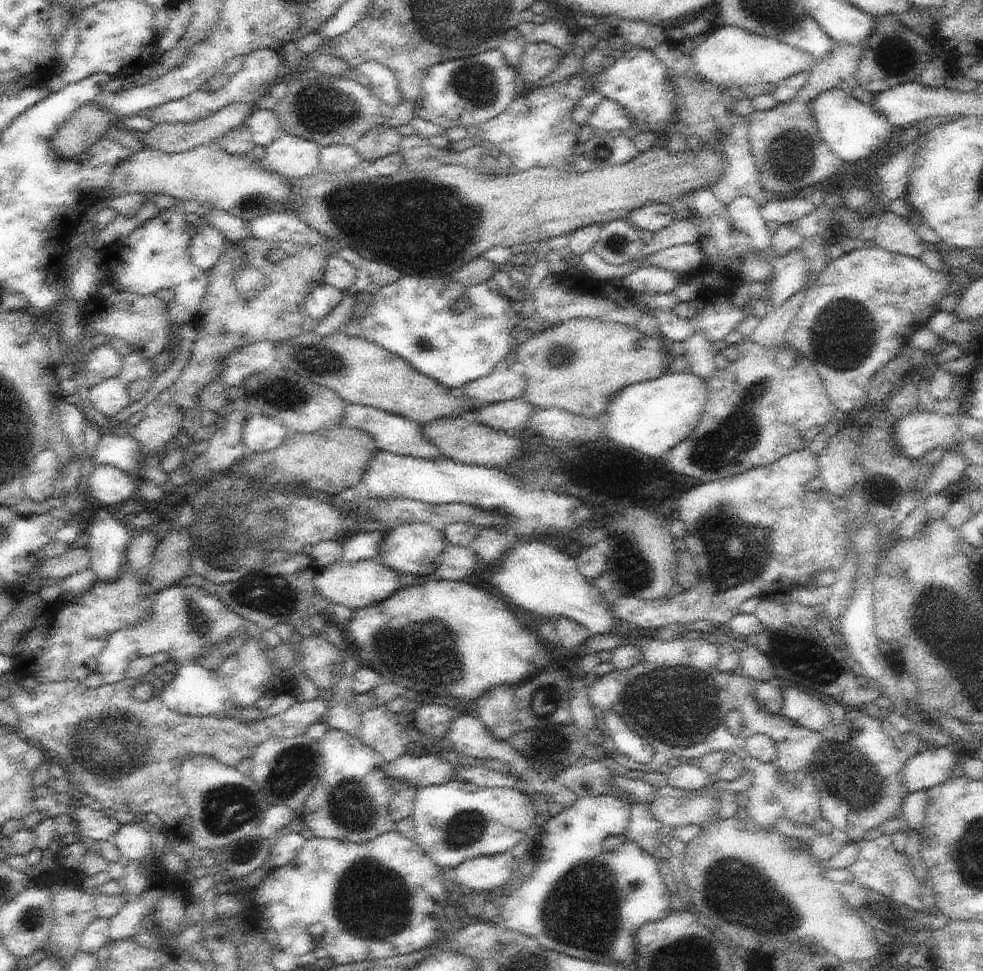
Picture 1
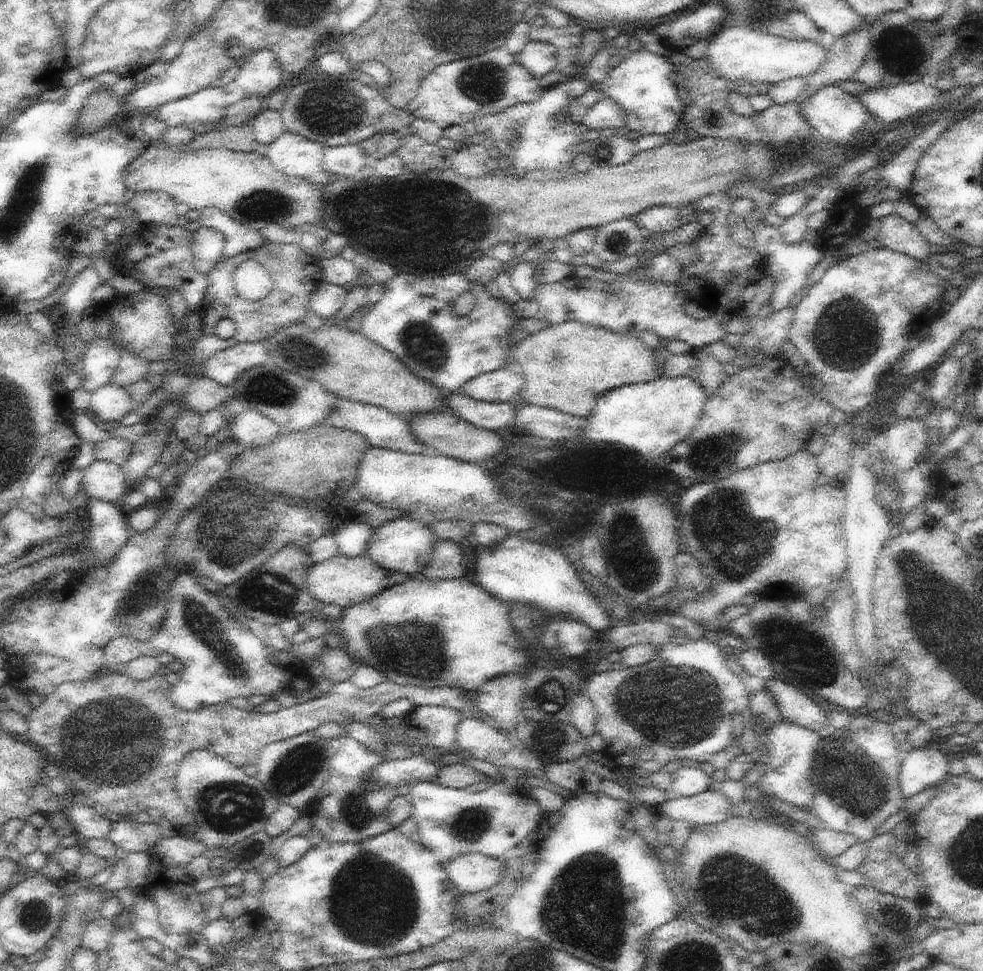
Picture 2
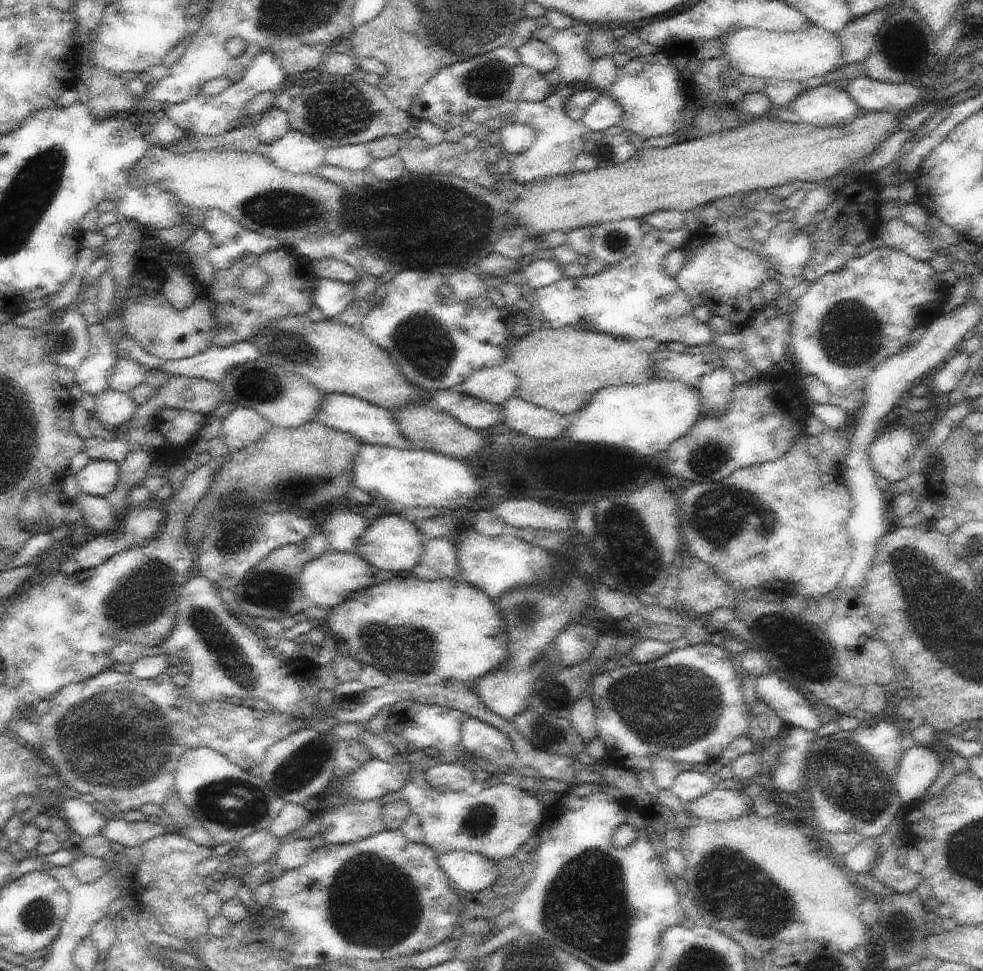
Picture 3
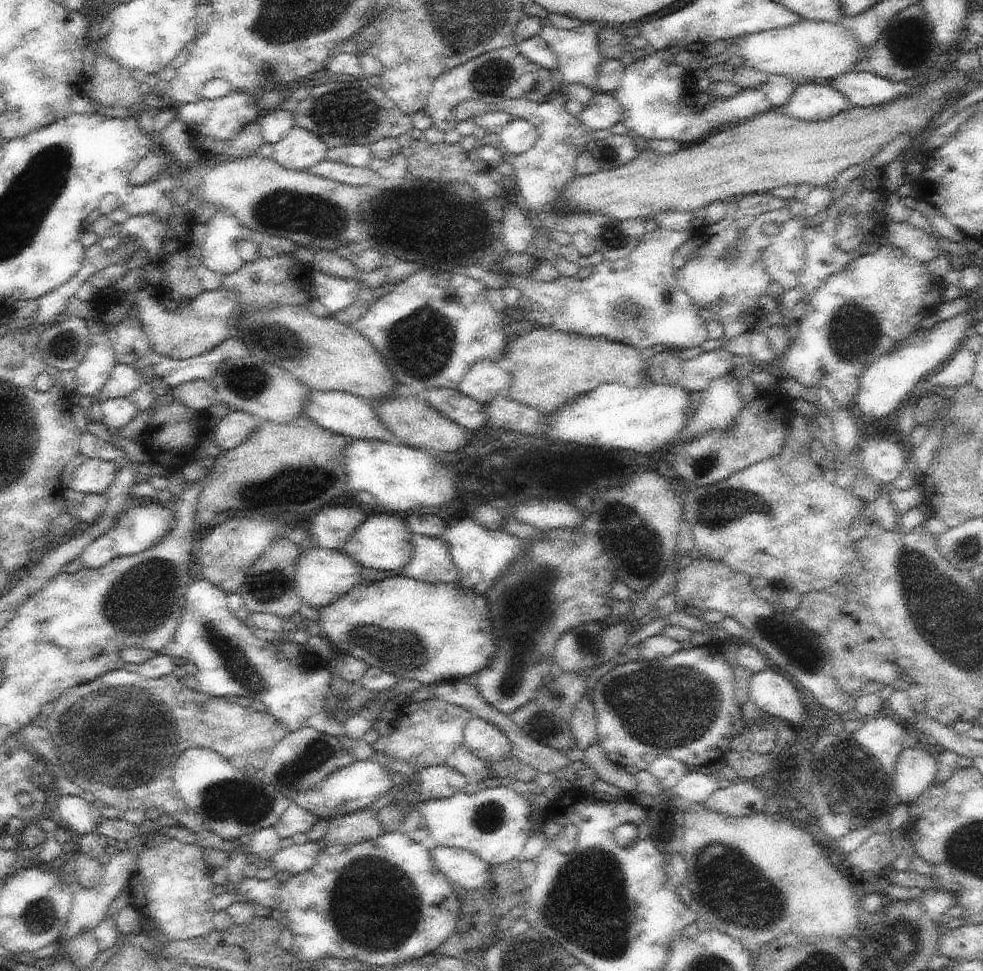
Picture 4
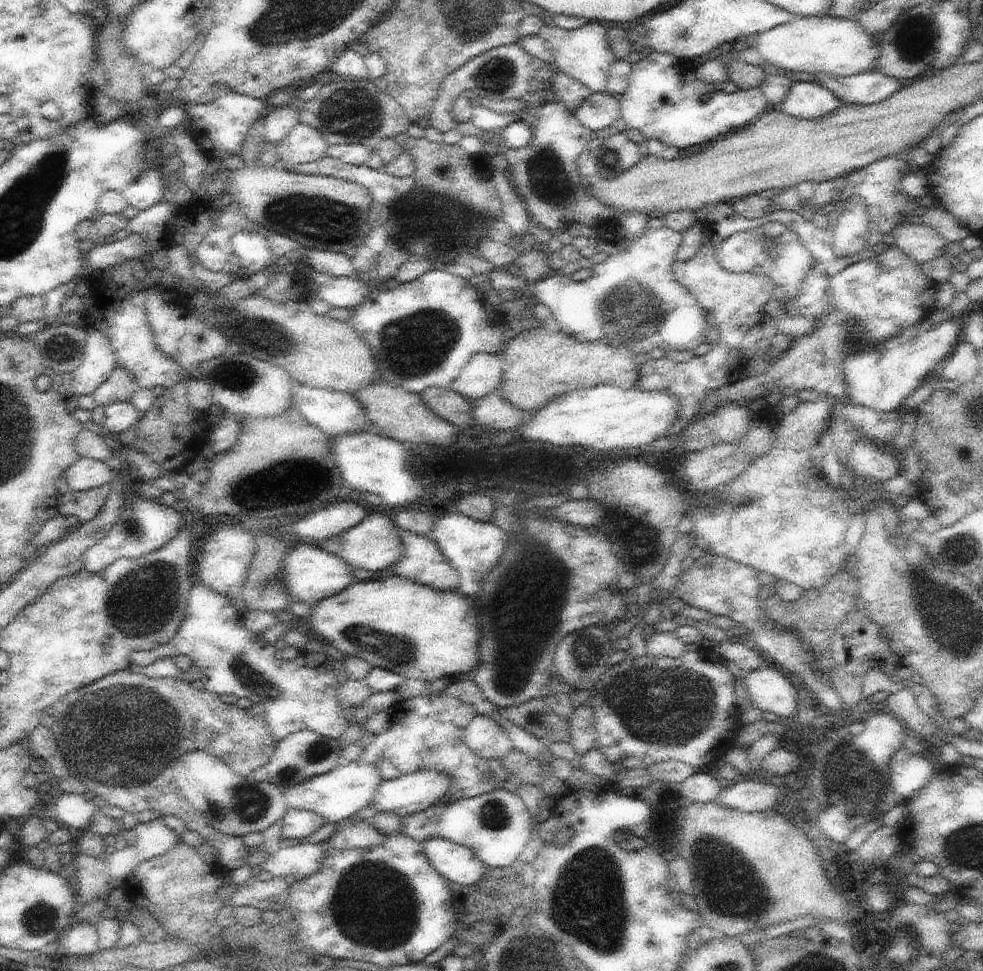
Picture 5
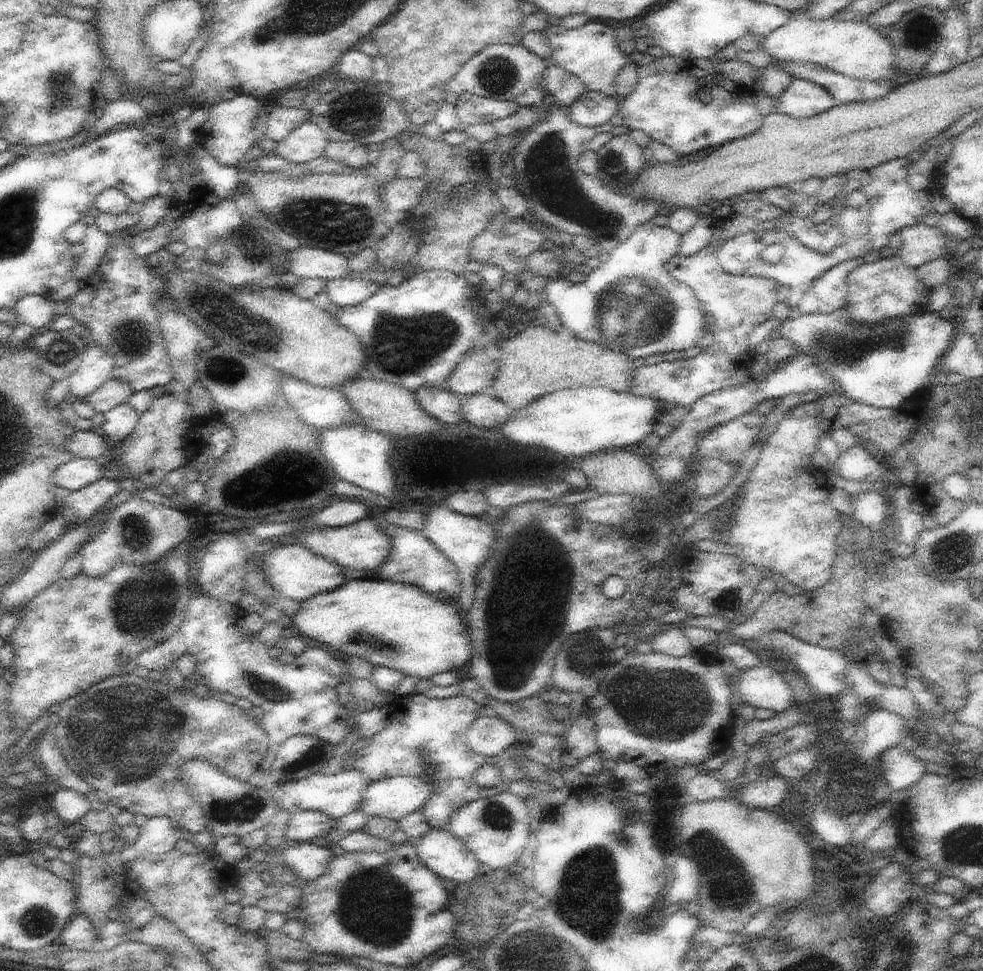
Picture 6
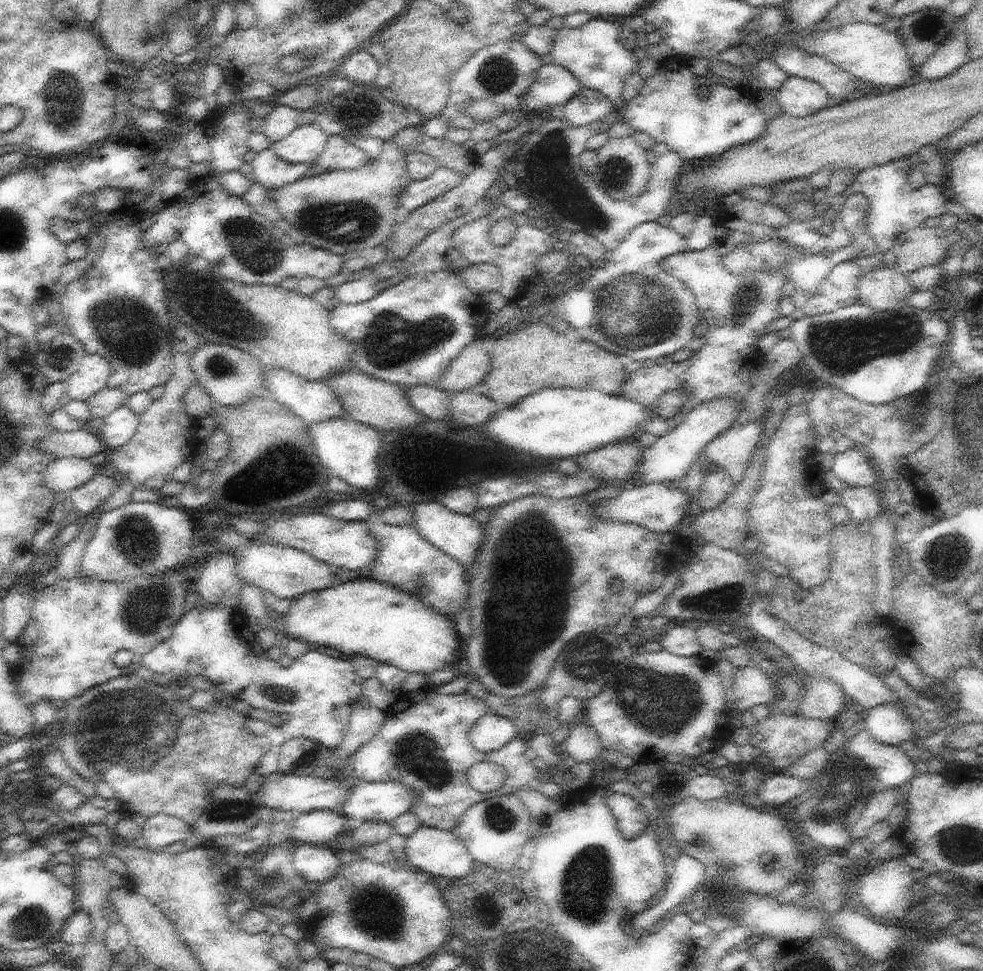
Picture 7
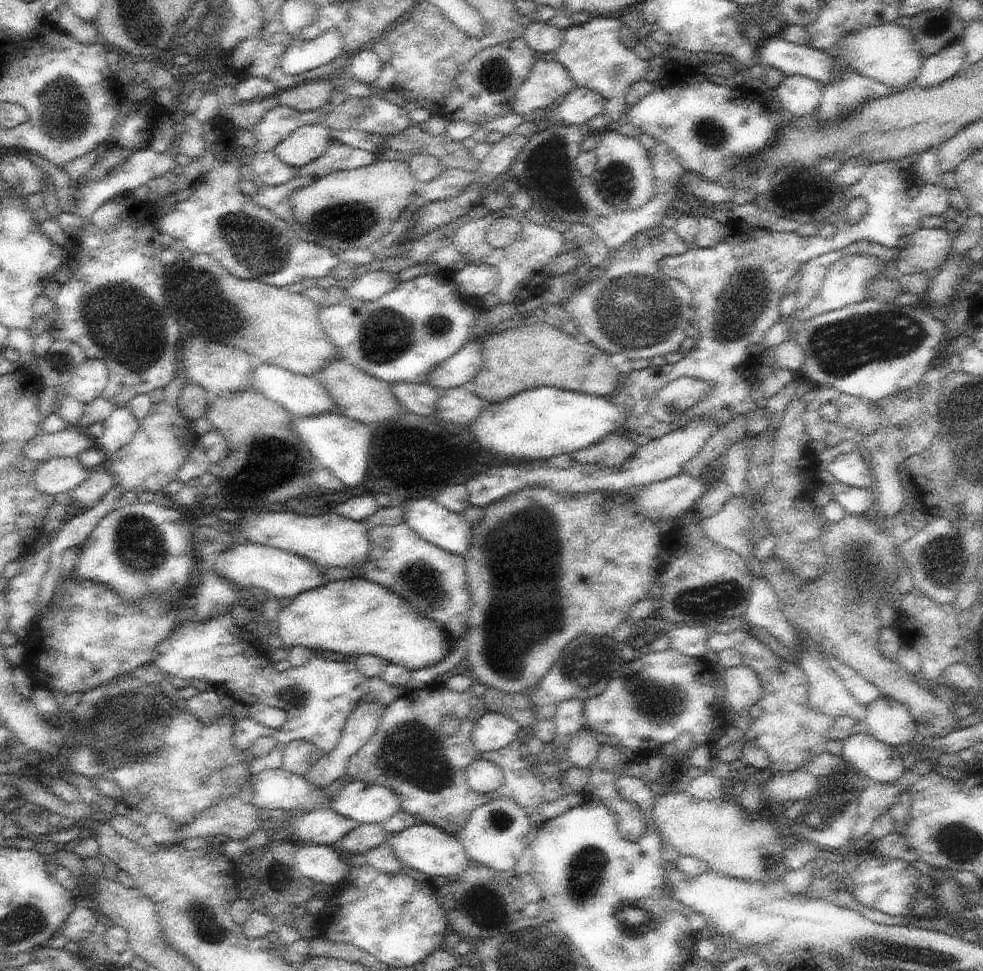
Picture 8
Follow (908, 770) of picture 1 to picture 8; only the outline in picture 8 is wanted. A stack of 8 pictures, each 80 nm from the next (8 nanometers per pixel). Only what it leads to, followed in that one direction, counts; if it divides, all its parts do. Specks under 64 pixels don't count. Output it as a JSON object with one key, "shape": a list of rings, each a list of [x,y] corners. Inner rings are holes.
{"shape":[[[869,733],[850,735],[841,751],[843,758],[876,783],[889,783],[907,769],[895,747]]]}

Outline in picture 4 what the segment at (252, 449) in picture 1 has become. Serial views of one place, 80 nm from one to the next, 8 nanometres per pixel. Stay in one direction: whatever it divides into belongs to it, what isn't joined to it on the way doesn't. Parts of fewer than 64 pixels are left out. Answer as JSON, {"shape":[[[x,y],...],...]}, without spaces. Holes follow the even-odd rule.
{"shape":[[[230,411],[214,428],[212,439],[222,451],[227,451],[241,445],[260,423],[261,420],[251,414]]]}

